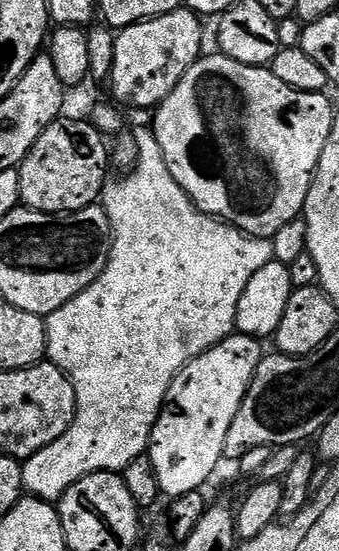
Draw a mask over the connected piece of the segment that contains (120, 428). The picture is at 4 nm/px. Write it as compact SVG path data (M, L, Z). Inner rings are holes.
M149 127L137 129L136 135L138 137L138 161L135 162L133 168L123 175L126 177L119 184L107 183L100 197L100 206L108 214L108 222L114 235L108 262L102 273L96 278L96 282L92 282L92 286L88 286L80 294L76 294L76 298L64 302L64 306L60 306L60 310L56 310L50 316L45 317L46 355L49 363L55 364L70 379L78 401L68 430L64 430L64 434L60 434L60 438L56 438L56 442L44 446L44 450L32 454L22 464L23 489L29 495L35 496L37 500L51 502L61 500L63 494L73 484L80 482L80 478L84 478L88 474L96 474L97 472L121 473L122 469L128 466L128 462L140 458L149 449L150 435L156 426L158 416L162 412L166 395L176 378L176 374L180 374L180 370L184 370L184 366L188 366L188 362L192 362L209 348L214 348L220 341L235 335L236 306L240 306L240 294L244 294L244 286L248 286L252 274L256 274L256 270L260 270L260 266L264 266L269 260L274 259L273 239L247 236L234 225L225 223L213 216L207 216L205 212L201 212L197 208L194 201L176 182L176 178L172 178L166 165L166 159L163 158L160 150L160 142L154 137L153 131Z

